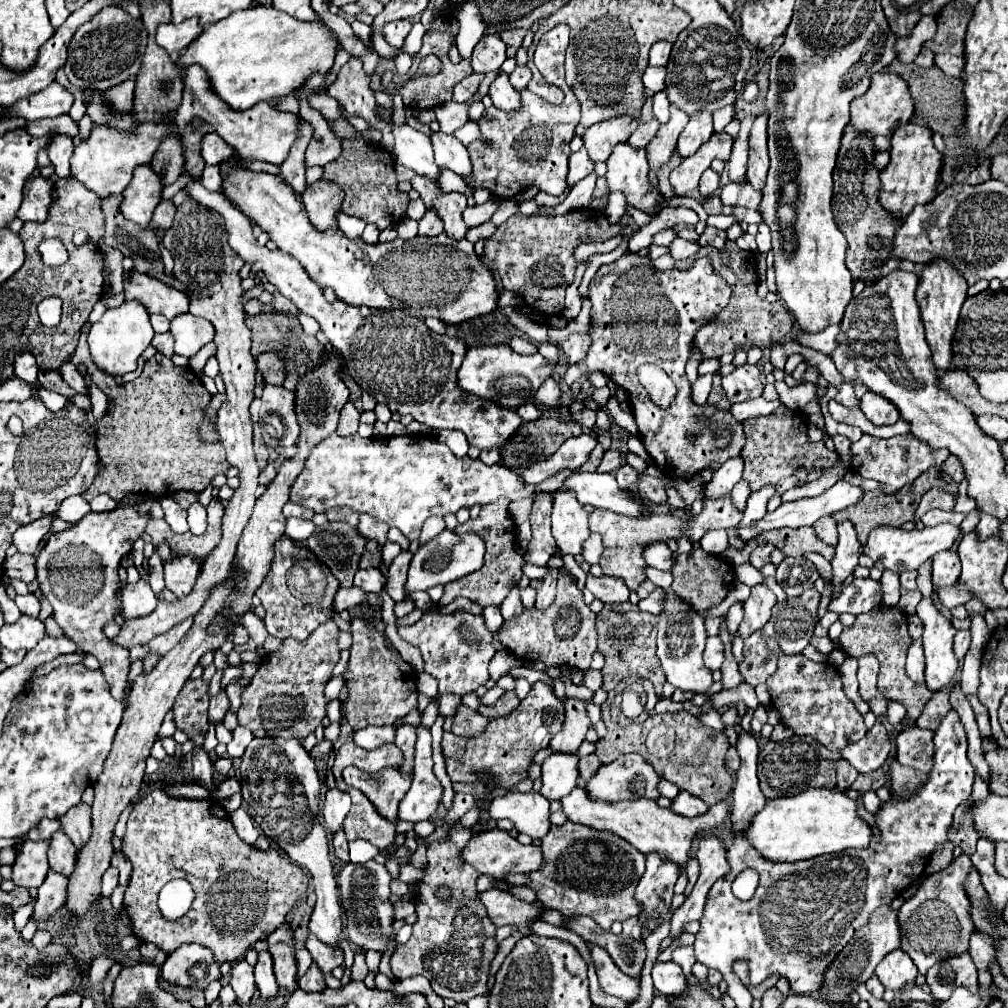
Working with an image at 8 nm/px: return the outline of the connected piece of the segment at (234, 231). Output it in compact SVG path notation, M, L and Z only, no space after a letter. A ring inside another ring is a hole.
M192 181L186 187L186 193L194 197L200 205L218 211L226 219L226 229L230 233L230 247L246 263L262 263L262 271L276 289L288 297L302 313L314 317L330 345L336 353L342 355L348 367L348 375L378 403L388 405L392 413L412 415L418 423L424 423L432 429L458 429L466 435L468 443L484 449L500 449L514 431L522 425L522 419L514 409L498 407L486 399L470 395L458 387L458 367L470 347L464 337L450 337L432 333L426 323L418 317L406 315L402 309L370 309L370 307L352 307L344 301L328 303L322 295L322 287L314 283L304 267L280 249L270 251L260 247L252 235L252 225L248 217L230 203L222 193L210 193L202 183Z

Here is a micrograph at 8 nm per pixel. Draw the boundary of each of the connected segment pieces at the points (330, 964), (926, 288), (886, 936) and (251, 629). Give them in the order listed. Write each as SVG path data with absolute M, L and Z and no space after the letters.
M308 933L308 937L306 937L306 945L304 945L308 951L310 951L310 955L312 955L312 959L320 965L320 969L324 971L324 975L326 975L326 985L330 987L330 989L338 989L342 983L340 983L340 979L334 979L334 975L332 975L332 969L334 967L340 967L342 963L344 963L344 951L342 949L334 949L334 947L326 947L326 943L322 943L316 935L310 935Z
M934 259L926 263L916 289L916 301L920 307L922 323L926 329L926 341L932 351L932 361L940 371L946 371L950 367L950 355L952 355L952 335L956 331L956 323L960 317L962 303L968 297L968 283L958 273L956 267L950 267L950 263L944 263L944 259Z
M890 905L878 907L868 919L864 927L860 927L854 937L848 941L848 945L838 953L838 957L832 961L832 965L826 969L826 983L820 989L820 999L842 1003L848 1001L848 995L856 989L858 983L864 983L870 975L874 975L876 965L894 949L900 947L900 925L898 925L898 909L892 909Z
M250 611L250 613L246 613L246 615L242 617L242 625L248 629L250 639L260 647L260 645L264 643L266 635L268 635L268 633L266 633L266 627L264 627L264 621Z

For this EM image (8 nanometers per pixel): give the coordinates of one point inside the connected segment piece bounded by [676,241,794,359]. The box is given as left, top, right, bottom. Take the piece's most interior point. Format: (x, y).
(746, 321)

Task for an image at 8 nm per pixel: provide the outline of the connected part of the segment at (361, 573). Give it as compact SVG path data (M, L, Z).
M374 567L358 569L354 575L354 585L364 589L366 593L372 593L372 595L378 595L382 591L384 583L386 583L386 577L382 575L380 569L374 569Z

